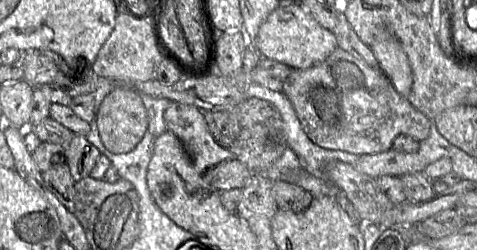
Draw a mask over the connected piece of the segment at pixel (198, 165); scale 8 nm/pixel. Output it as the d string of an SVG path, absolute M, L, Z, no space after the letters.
M172 102L164 112L167 131L181 141L193 166L201 175L225 160L235 159L230 151L216 143L203 114L195 106L177 102Z

